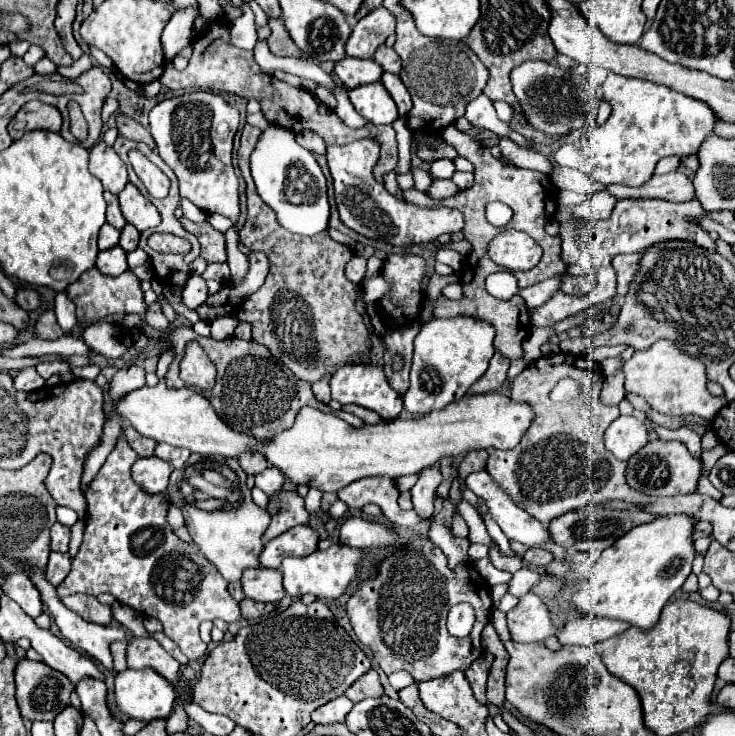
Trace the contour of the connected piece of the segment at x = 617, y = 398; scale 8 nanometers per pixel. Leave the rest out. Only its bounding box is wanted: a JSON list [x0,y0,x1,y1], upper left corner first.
[600,373,626,405]

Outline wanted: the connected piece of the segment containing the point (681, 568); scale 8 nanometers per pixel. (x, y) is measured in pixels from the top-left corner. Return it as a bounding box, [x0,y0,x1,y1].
[570,515,694,631]

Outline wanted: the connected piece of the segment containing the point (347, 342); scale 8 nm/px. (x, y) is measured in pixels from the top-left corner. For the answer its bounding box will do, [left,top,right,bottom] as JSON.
[238,123,372,383]

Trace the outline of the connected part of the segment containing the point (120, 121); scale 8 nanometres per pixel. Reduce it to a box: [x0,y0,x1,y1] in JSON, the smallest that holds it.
[116,113,154,147]

